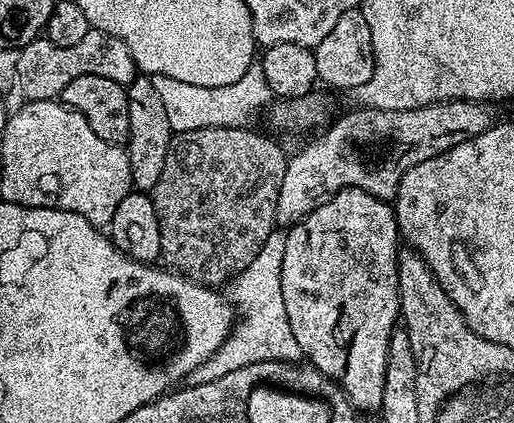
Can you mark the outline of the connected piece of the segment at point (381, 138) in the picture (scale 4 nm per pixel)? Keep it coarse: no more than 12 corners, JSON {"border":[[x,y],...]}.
{"border":[[489,101],[334,118],[289,159],[277,223],[399,181],[495,122]]}

